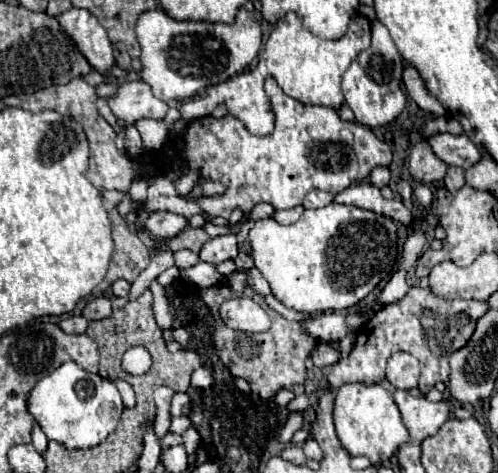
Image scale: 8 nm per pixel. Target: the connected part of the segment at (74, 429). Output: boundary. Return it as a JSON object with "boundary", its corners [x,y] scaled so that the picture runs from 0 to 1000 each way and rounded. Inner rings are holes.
{"boundary":[[[147,763],[127,767],[102,793],[86,797],[58,831],[58,873],[86,903],[90,920],[135,949],[175,949],[211,932],[235,903],[247,873],[247,848],[235,818],[203,793],[183,793]]]}

